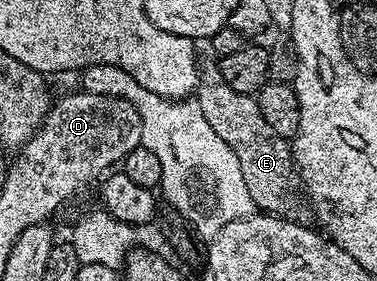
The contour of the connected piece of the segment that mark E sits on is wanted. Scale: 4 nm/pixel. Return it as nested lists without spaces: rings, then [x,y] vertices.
[[[213,62],[200,67],[200,85],[194,92],[194,99],[200,104],[202,117],[206,117],[206,121],[210,121],[210,129],[214,129],[214,133],[218,133],[218,137],[222,137],[222,141],[226,141],[226,145],[230,145],[234,157],[238,157],[238,165],[242,165],[242,178],[246,180],[246,193],[250,193],[257,212],[281,217],[292,213],[288,212],[296,207],[296,199],[292,196],[292,183],[294,187],[292,149],[289,140],[278,137],[278,133],[274,133],[274,129],[270,129],[266,117],[262,117],[262,109],[258,109],[255,98],[230,89],[230,85],[226,85],[226,77],[222,77],[219,66]]]

